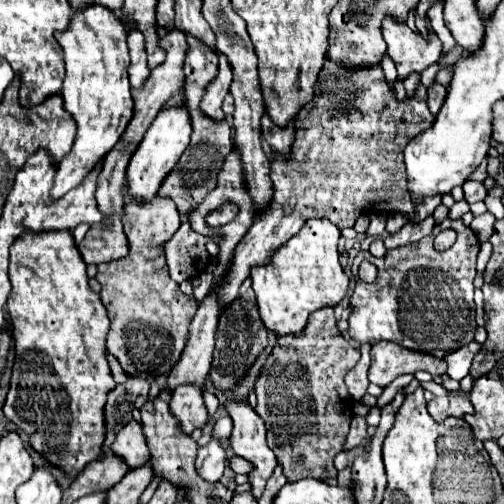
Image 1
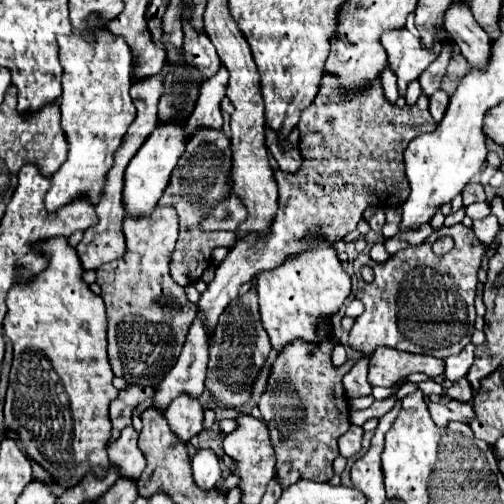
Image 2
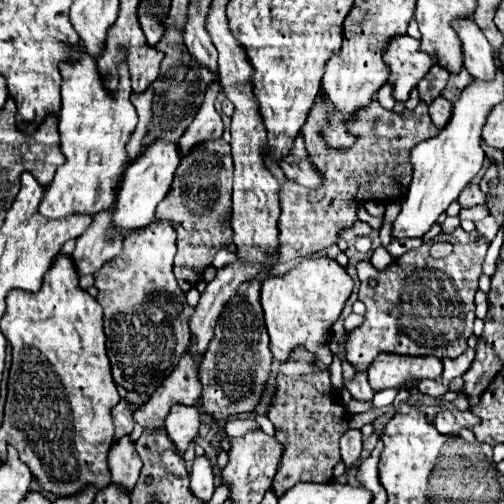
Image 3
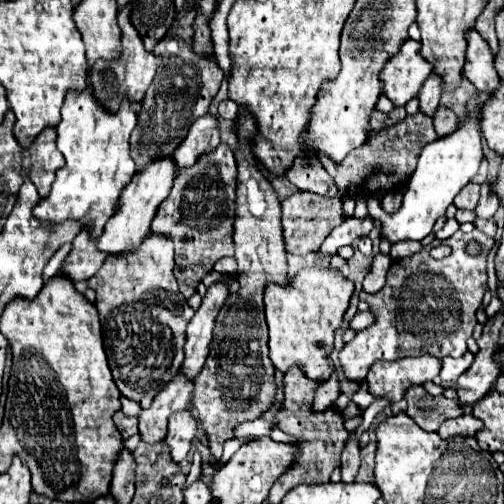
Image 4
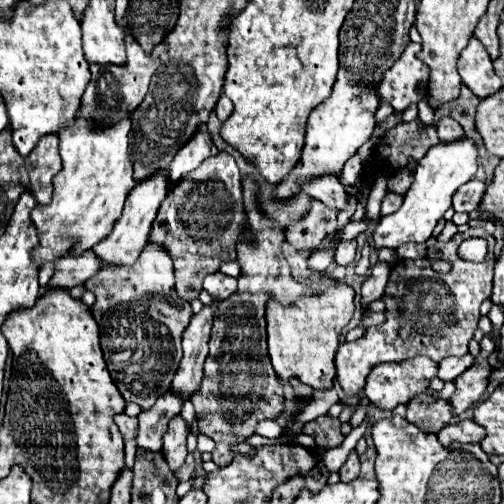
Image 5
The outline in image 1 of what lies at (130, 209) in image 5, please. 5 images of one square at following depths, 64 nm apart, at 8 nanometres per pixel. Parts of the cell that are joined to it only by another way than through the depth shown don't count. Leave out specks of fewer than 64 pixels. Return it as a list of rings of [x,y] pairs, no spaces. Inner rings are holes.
[[[184,106],[164,110],[164,112],[160,112],[156,116],[156,120],[148,128],[144,140],[140,142],[140,146],[132,154],[128,170],[126,170],[128,196],[132,200],[150,202],[152,198],[156,198],[156,194],[160,190],[160,184],[164,182],[164,176],[168,176],[168,172],[176,166],[176,162],[182,156],[182,152],[188,148],[190,134],[192,134],[192,124],[190,124],[188,110]]]

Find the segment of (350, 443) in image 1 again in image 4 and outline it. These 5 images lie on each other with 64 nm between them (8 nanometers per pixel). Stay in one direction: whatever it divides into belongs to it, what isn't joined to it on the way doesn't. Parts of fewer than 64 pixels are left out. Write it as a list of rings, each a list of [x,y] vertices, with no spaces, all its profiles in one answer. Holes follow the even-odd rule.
[[[350,438],[346,442],[346,446],[344,446],[344,452],[342,452],[342,464],[340,464],[342,482],[354,482],[354,478],[358,474],[358,468],[360,468],[358,440],[356,438]]]

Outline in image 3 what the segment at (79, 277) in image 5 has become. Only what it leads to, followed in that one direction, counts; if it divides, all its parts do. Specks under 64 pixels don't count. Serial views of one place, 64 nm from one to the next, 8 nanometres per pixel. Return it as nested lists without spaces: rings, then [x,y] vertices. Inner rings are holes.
[[[112,210],[100,212],[92,218],[92,224],[84,230],[82,236],[76,238],[76,248],[70,254],[74,268],[78,272],[78,276],[84,274],[94,274],[96,270],[102,268],[102,264],[106,260],[110,260],[112,256],[116,256],[122,250],[122,240],[114,238],[112,242],[106,242],[106,234],[108,234],[108,226],[112,220]]]

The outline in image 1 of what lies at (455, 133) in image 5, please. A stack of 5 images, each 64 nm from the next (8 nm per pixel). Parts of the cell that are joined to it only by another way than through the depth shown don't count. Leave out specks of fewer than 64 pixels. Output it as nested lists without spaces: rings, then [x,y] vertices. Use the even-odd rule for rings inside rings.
[[[434,84],[430,90],[428,90],[428,106],[430,106],[430,112],[436,116],[436,112],[440,112],[442,104],[444,104],[444,96],[446,96],[446,88],[440,86],[440,84]]]

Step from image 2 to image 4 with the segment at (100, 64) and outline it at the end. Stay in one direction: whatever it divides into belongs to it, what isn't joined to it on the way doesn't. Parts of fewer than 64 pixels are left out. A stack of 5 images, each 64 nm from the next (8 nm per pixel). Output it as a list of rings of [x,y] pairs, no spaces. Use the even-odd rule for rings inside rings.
[[[90,88],[80,94],[70,92],[62,108],[62,120],[56,126],[58,150],[62,152],[66,164],[56,172],[50,196],[40,200],[32,214],[36,214],[40,222],[52,224],[76,220],[82,228],[88,228],[92,240],[100,238],[104,224],[110,216],[116,214],[120,192],[136,172],[128,144],[134,126],[136,114],[126,98],[122,100],[118,114],[112,114],[108,110],[104,112],[104,108],[96,104]]]

